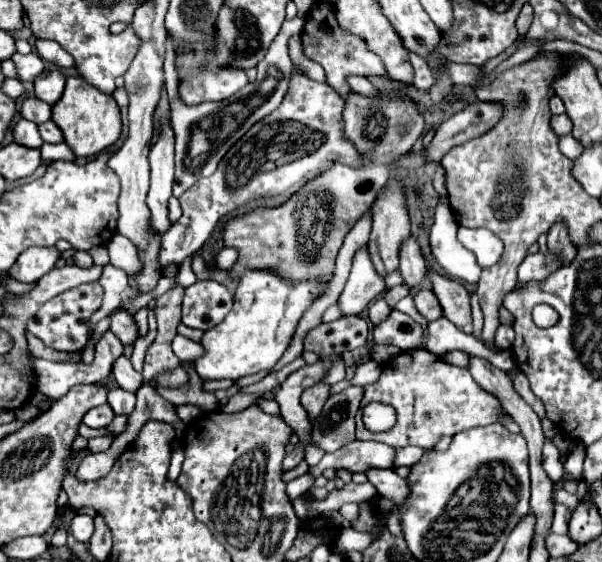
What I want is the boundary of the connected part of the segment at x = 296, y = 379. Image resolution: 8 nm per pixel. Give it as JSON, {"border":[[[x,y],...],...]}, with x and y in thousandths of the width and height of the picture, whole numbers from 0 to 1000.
{"border":[[[522,646],[522,649],[508,649],[495,660],[488,660],[462,692],[455,703],[455,714],[465,721],[465,738],[472,742],[472,749],[492,767],[498,792],[508,799],[508,792],[515,788],[515,749],[512,738],[505,731],[505,724],[498,721],[498,703],[505,692],[518,689],[522,681],[535,678],[538,664],[545,660],[545,646]]]}

